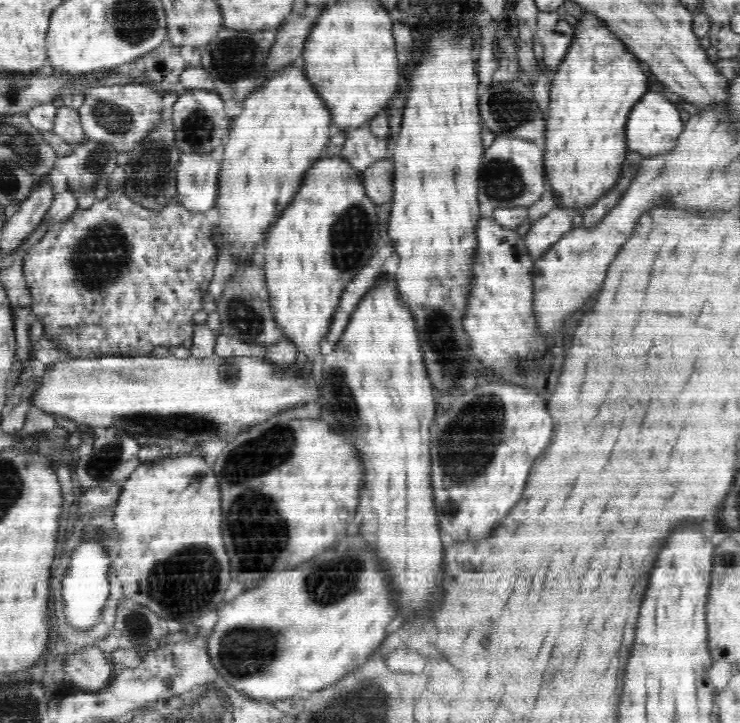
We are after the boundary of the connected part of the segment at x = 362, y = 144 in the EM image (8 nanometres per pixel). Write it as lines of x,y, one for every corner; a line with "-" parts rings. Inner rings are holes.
361,126
348,132
341,157
350,163
352,169
361,173
370,168
374,162
386,158
387,150
391,146
386,142
388,140
376,138
368,126

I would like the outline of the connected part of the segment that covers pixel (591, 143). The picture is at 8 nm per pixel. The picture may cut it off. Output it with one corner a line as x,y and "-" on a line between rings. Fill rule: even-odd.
584,13
575,26
573,46
565,54
561,65
553,74
549,106
545,126
546,137
546,178
550,180
556,196
560,198
562,208
576,208
576,206
594,206
602,196
616,186
622,172
622,165
627,156
626,143
626,114
630,114
630,106
646,94
648,74
634,66
634,56
628,50
620,56
610,48
624,46
615,37
606,24
594,14

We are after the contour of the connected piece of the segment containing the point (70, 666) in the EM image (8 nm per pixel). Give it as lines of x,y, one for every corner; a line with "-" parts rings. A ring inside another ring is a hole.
88,646
79,651
68,652
63,661
66,681
76,684
82,690
100,690
113,677
114,666
106,661
99,648

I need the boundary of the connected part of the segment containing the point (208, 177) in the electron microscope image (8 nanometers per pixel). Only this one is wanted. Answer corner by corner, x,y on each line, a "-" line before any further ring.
186,154
179,158
175,184
178,200
188,210
207,214
218,196
219,162
212,154

